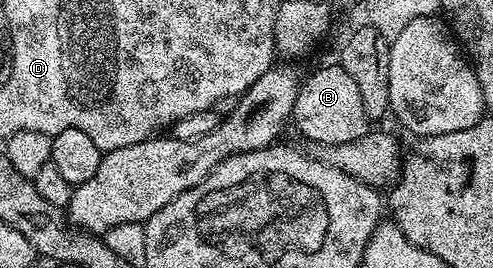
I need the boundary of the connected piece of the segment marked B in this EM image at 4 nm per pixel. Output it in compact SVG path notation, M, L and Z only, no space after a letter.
M332 65L319 67L307 80L304 78L297 93L293 127L305 138L312 139L312 144L325 147L352 143L368 134L369 120L353 77L349 77L343 67Z

